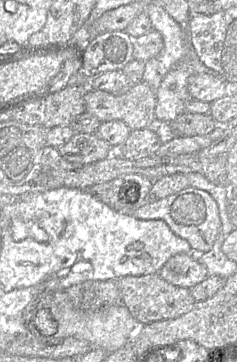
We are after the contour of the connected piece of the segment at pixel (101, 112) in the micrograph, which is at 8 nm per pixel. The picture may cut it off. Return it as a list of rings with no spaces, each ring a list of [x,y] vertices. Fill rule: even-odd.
[[[144,81],[133,84],[124,94],[86,89],[86,112],[101,122],[123,121],[130,129],[145,129],[155,119],[156,92]]]

